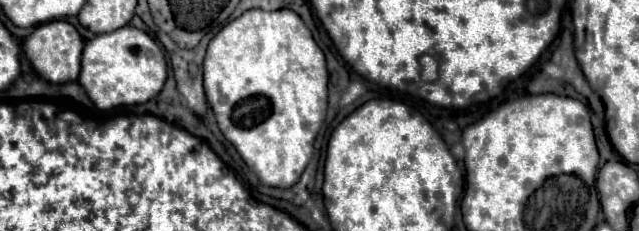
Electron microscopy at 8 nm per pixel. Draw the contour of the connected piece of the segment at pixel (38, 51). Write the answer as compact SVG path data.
M49 21L39 25L23 43L25 55L33 63L35 71L51 81L51 83L63 83L63 81L77 81L79 67L81 67L81 51L83 51L83 39L77 33L77 29L67 21Z

